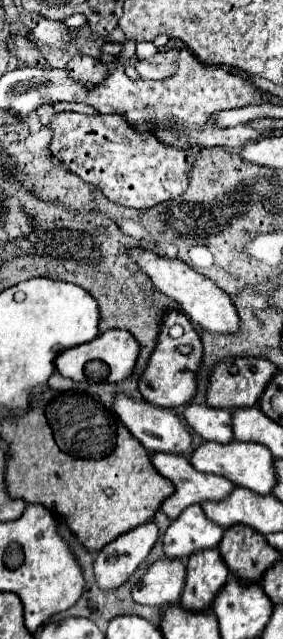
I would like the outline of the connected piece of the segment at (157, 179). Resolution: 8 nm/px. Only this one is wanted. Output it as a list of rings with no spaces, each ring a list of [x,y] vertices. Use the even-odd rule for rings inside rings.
[[[62,111],[52,117],[48,127],[52,129],[52,139],[50,139],[52,157],[62,161],[66,165],[66,169],[72,171],[74,175],[78,175],[84,183],[96,187],[112,203],[118,203],[124,207],[134,207],[134,209],[148,209],[162,201],[180,197],[188,187],[188,173],[196,161],[192,155],[192,149],[174,147],[174,145],[170,147],[170,145],[162,143],[154,135],[154,131],[140,133],[118,113],[88,117],[82,113]]]

